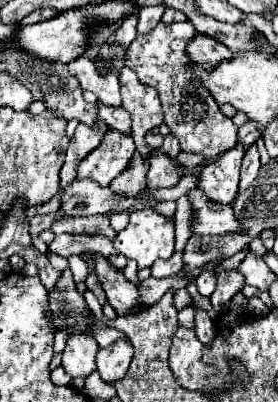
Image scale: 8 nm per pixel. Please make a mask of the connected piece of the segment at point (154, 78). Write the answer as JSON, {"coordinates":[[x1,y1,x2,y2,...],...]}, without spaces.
{"coordinates":[[188,20,174,24,158,22,152,32,138,34,134,38,134,42,126,50,124,66,132,68,142,84,154,86,158,90,164,110,164,122,168,124,170,132,180,140,180,148,184,152,202,154,206,156,206,160,212,160,236,144,238,128,228,116,222,114,210,92,200,84,200,80,186,64,188,56,184,48,194,38,194,34,196,30]]}

